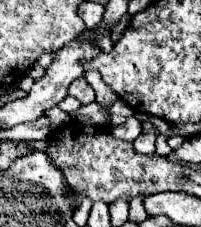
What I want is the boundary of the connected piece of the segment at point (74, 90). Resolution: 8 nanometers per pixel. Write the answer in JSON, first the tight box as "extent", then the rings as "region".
{"extent":[69,78,95,104],"region":[[[77,78],[71,86],[69,86],[69,96],[75,96],[81,104],[91,104],[95,102],[95,90],[89,86],[89,82],[85,78]]]}

